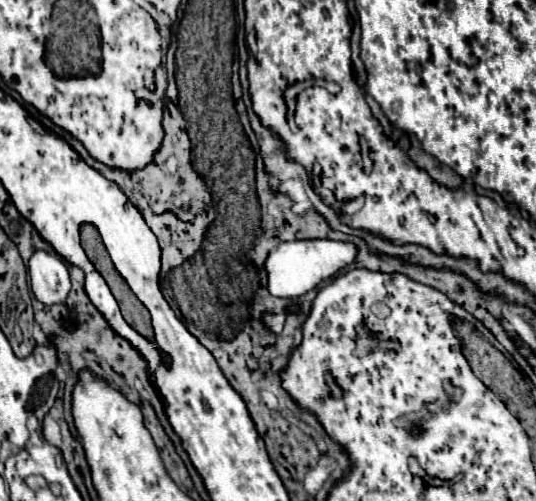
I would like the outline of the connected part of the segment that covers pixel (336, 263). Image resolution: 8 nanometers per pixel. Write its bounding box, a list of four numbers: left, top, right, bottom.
[265,240,355,298]

